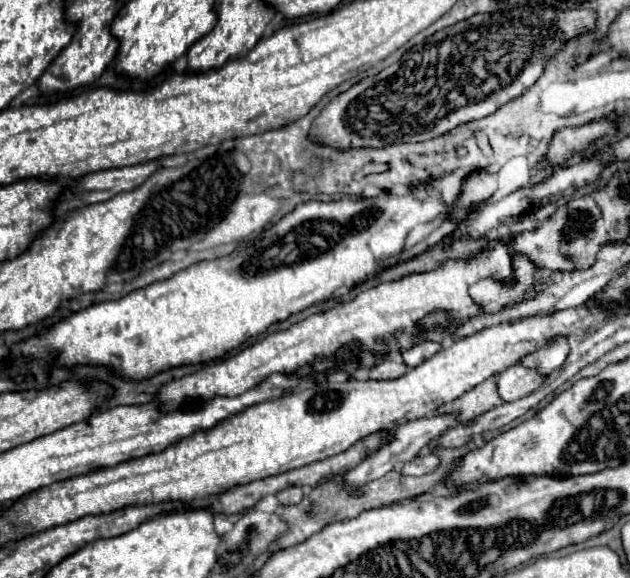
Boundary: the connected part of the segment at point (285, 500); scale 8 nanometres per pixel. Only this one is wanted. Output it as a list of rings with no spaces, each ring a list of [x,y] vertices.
[[[291,485],[291,487],[285,487],[283,491],[277,493],[277,499],[281,505],[291,505],[291,503],[299,503],[303,499],[303,487],[299,485]]]

